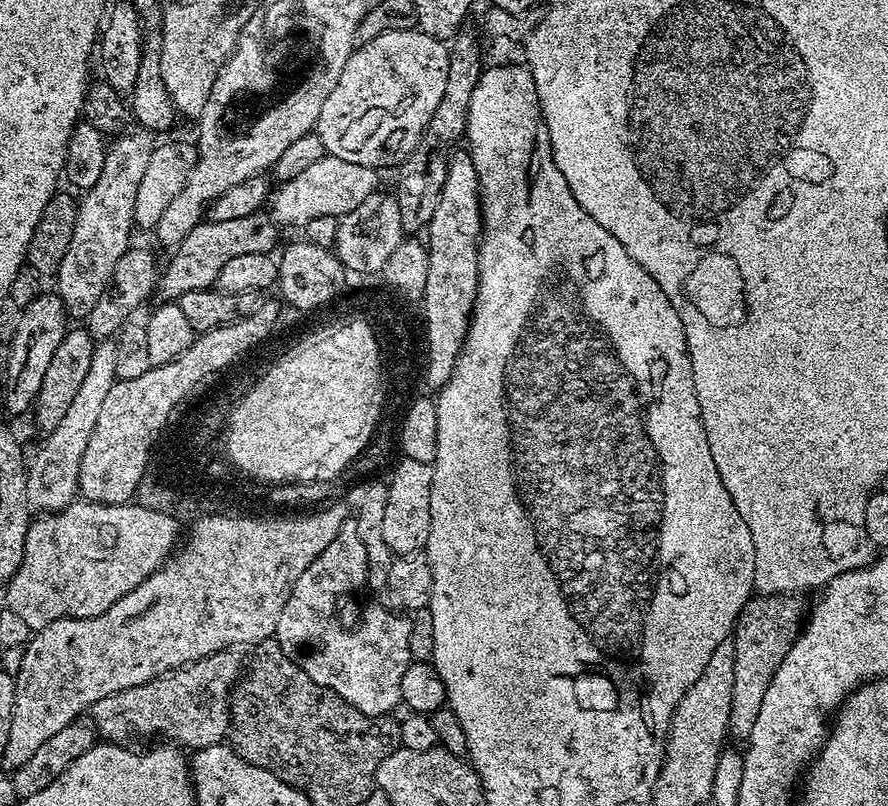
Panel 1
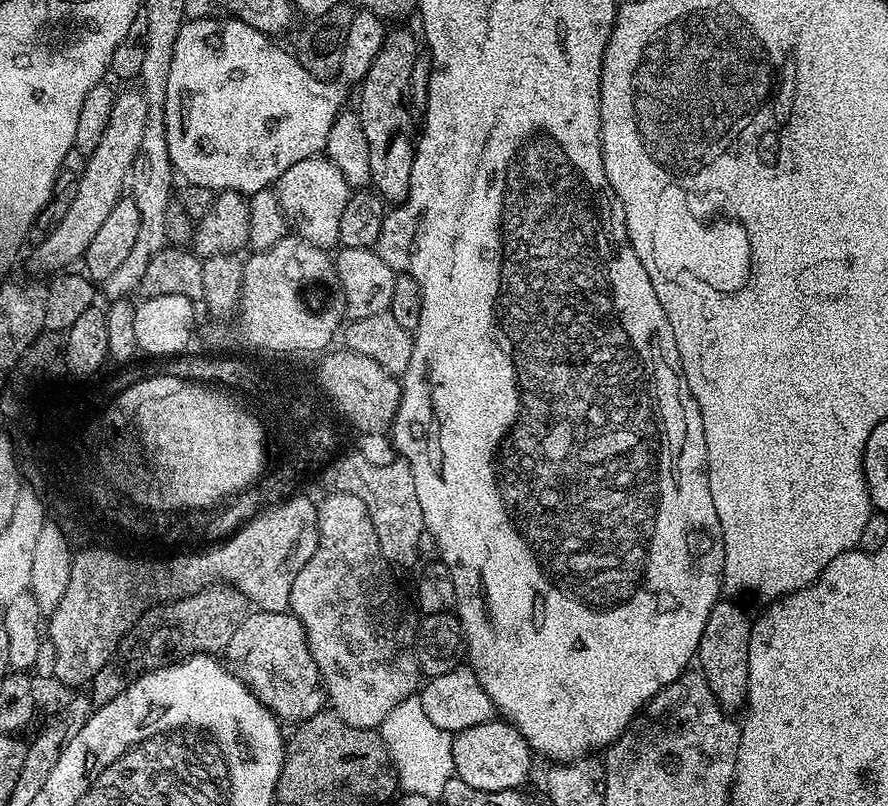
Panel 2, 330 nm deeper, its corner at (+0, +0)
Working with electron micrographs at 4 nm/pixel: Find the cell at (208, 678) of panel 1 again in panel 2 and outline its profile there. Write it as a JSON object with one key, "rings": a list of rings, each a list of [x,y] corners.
{"rings":[[[249,611],[246,622],[236,628],[227,651],[240,663],[238,675],[248,689],[285,725],[299,726],[325,711],[324,679],[308,649],[304,623],[291,611]]]}

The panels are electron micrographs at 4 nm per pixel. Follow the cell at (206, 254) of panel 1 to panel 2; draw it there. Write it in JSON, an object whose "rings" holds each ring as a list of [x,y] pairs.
{"rings":[[[324,154],[302,158],[302,162],[294,162],[294,166],[280,176],[274,191],[280,198],[280,209],[284,211],[295,235],[325,250],[335,249],[340,244],[338,225],[342,223],[342,214],[346,214],[353,189],[335,161]]]}

